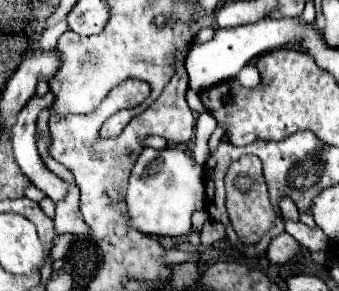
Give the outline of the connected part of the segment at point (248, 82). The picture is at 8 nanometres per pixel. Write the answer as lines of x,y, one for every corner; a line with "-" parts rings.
247,64
237,75
237,80
244,87
254,88
260,83
260,75
254,65

